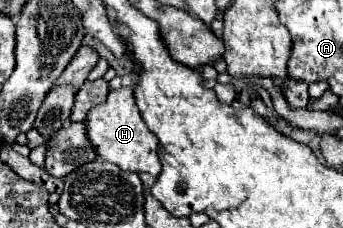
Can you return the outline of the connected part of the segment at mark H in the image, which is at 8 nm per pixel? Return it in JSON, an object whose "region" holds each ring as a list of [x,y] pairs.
{"region":[[[131,86],[111,90],[107,100],[89,112],[89,118],[85,120],[85,124],[87,124],[87,134],[93,142],[93,148],[97,150],[101,160],[117,164],[119,168],[131,170],[137,174],[147,172],[153,178],[159,176],[161,162],[159,162],[159,154],[157,154],[157,138],[143,122],[139,110],[137,110],[135,92]]]}

